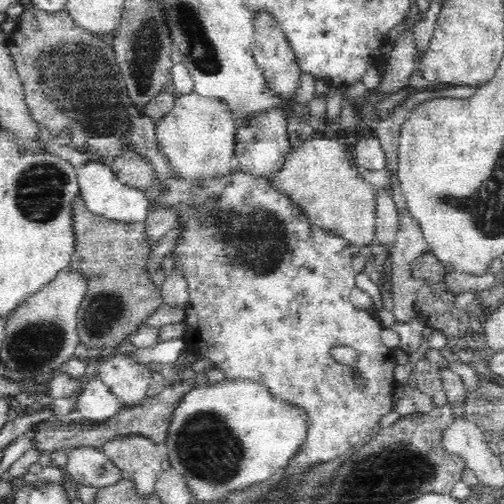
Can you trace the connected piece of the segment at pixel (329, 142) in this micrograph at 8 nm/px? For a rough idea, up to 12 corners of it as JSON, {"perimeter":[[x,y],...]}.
{"perimeter":[[338,140],[293,148],[268,184],[313,225],[368,246],[373,188]]}

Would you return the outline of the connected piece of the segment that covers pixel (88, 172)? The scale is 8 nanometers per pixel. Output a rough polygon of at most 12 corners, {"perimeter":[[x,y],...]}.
{"perimeter":[[109,162],[76,168],[89,210],[110,219],[145,219],[146,191],[126,184]]}

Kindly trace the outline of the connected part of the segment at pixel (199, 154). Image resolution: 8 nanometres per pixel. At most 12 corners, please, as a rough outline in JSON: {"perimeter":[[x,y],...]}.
{"perimeter":[[180,95],[154,123],[169,183],[234,170],[219,99]]}

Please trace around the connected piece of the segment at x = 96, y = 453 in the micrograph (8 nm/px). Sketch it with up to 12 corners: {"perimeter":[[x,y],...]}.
{"perimeter":[[101,447],[68,451],[66,473],[76,484],[106,488],[124,468]]}

